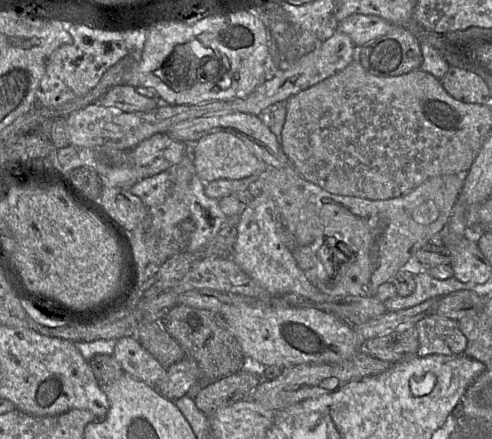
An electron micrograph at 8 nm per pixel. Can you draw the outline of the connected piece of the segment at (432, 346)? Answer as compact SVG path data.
M428 314L415 325L418 332L418 356L464 354L467 339L457 320Z

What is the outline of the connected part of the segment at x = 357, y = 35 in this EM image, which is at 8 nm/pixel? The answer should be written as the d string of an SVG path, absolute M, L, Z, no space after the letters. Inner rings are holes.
M353 14L338 24L338 31L348 35L356 47L362 47L387 34L393 27L397 25L375 15Z

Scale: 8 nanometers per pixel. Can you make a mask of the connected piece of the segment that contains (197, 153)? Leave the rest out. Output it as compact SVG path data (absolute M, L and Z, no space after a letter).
M227 132L200 138L194 144L193 164L203 182L247 178L264 165L240 138Z

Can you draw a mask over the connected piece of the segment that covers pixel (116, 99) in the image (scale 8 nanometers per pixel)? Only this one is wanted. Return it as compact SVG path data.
M127 84L112 87L99 102L105 107L115 107L124 112L147 112L162 104L160 99L142 96L135 87Z

